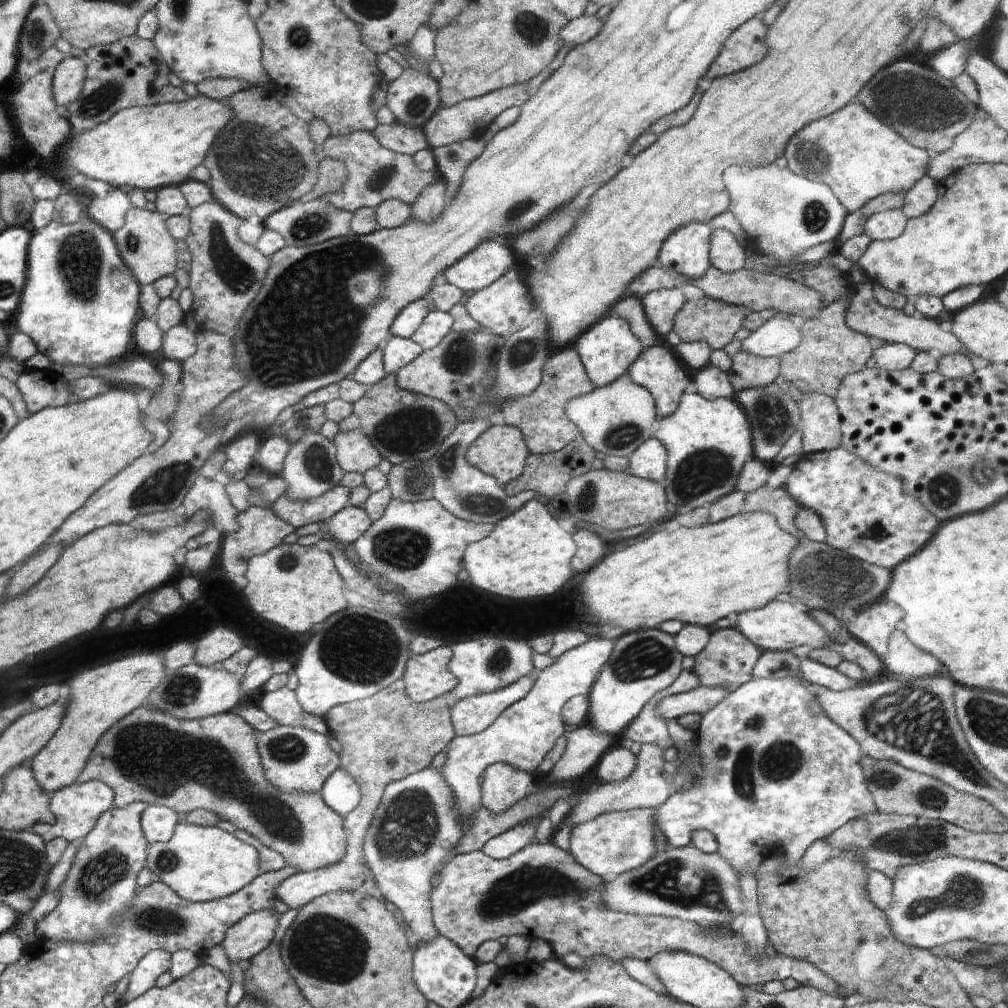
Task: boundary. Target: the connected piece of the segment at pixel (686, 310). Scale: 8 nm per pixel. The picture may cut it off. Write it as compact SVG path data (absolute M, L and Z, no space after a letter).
M703 297L700 300L686 301L684 306L674 316L673 331L682 343L694 343L704 340L712 350L724 349L731 343L734 335L742 329L742 322L749 310L742 306L730 306L722 301Z

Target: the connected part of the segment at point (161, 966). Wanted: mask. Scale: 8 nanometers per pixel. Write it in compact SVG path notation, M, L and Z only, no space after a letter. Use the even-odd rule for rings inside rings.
M164 950L149 953L130 974L131 981L123 995L122 1002L131 1002L156 986L157 978L170 969L171 954Z

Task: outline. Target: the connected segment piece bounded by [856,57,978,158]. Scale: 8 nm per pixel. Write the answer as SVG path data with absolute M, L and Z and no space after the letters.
M906 57L898 58L882 68L882 72L876 72L876 76L860 90L856 102L882 120L882 124L888 124L908 144L926 150L931 158L952 146L954 138L970 126L978 110L952 81L941 78L926 65L910 62Z

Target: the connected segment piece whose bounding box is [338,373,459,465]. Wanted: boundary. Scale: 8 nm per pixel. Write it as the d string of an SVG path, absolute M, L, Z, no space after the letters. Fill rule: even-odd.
M387 374L385 379L374 384L366 394L353 404L353 412L338 422L340 432L360 430L392 465L403 461L429 461L438 456L438 448L446 436L458 425L457 416L444 402L426 396L415 395L398 388L396 374Z

